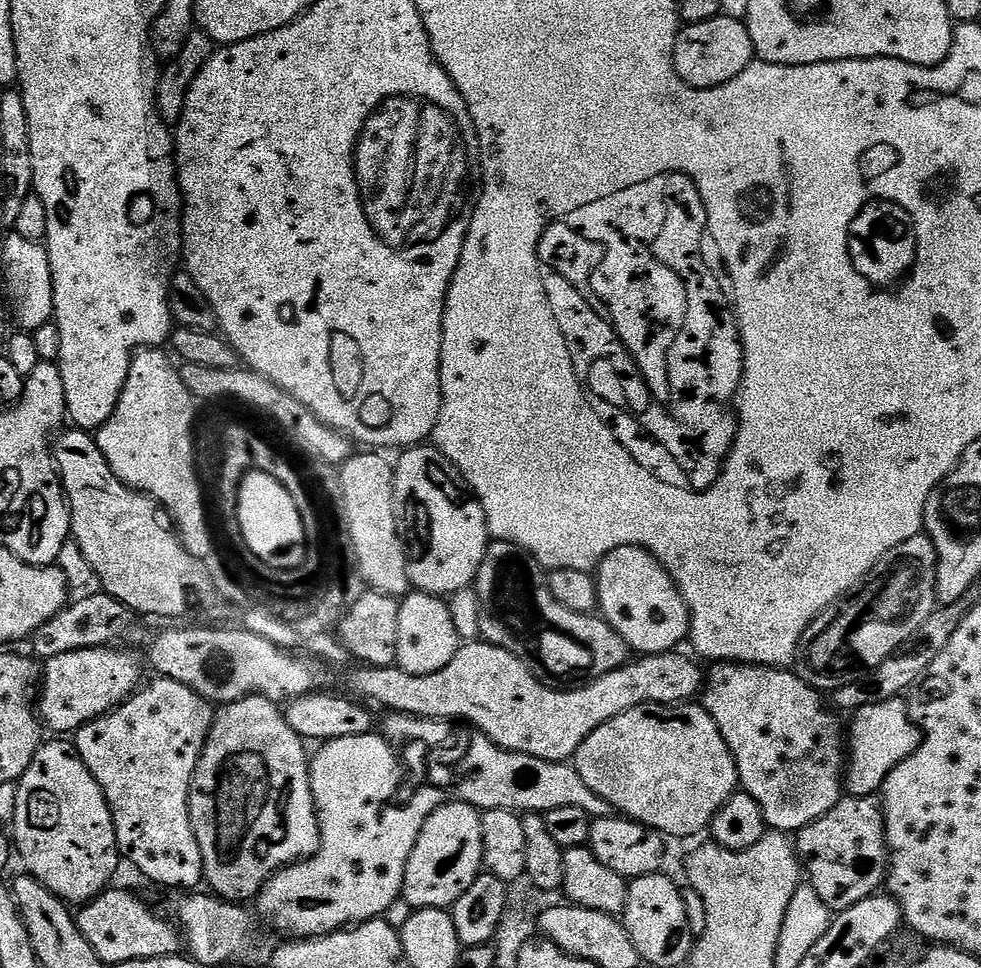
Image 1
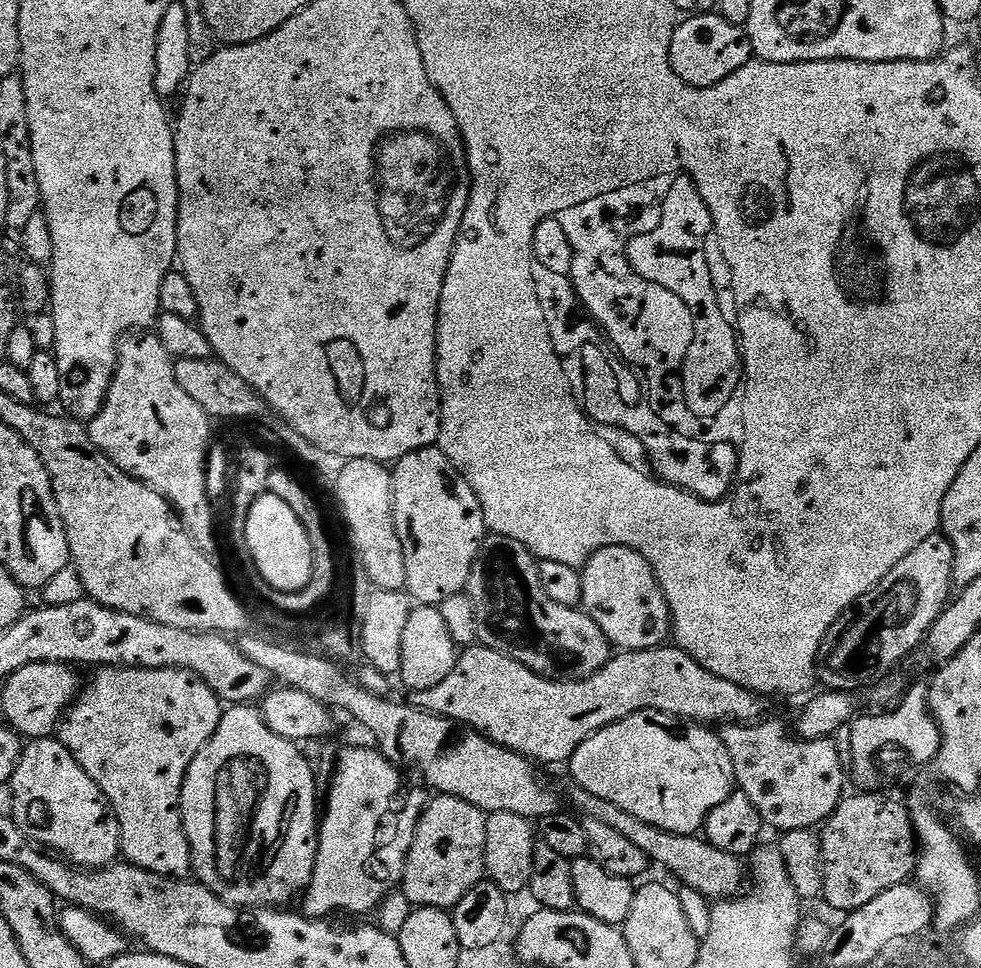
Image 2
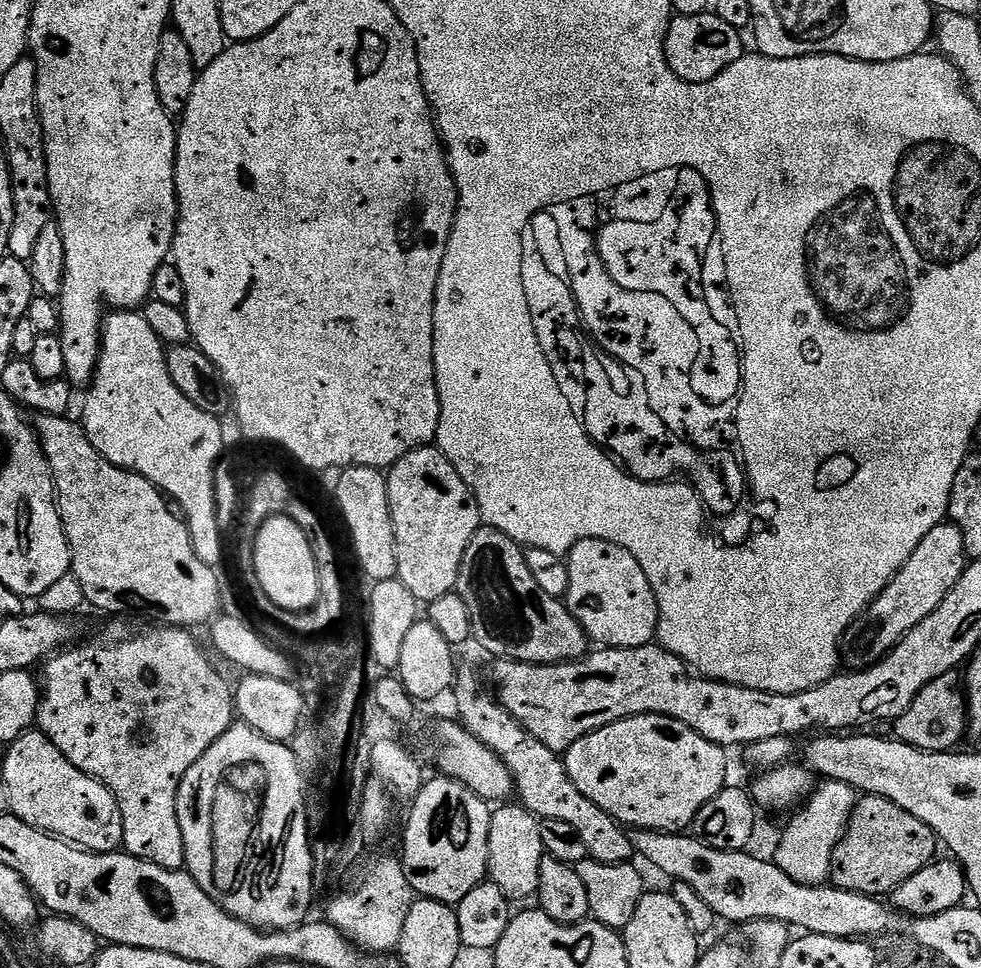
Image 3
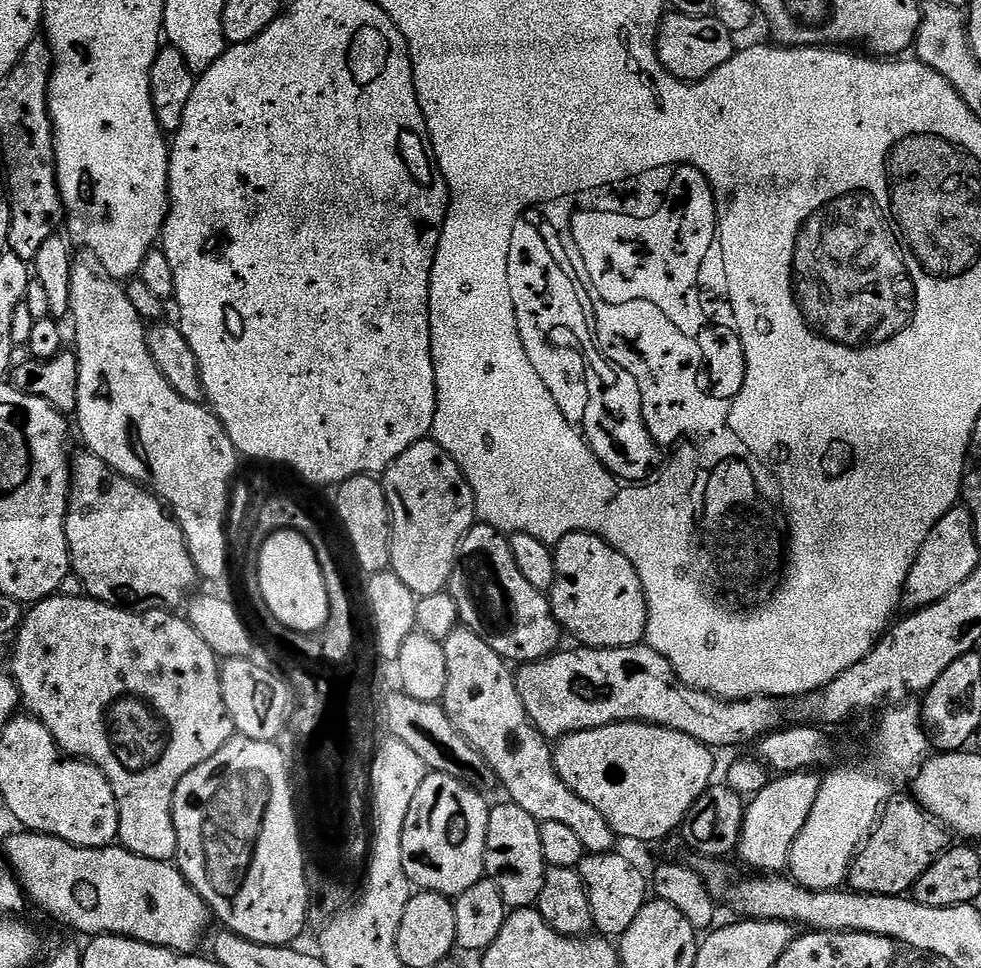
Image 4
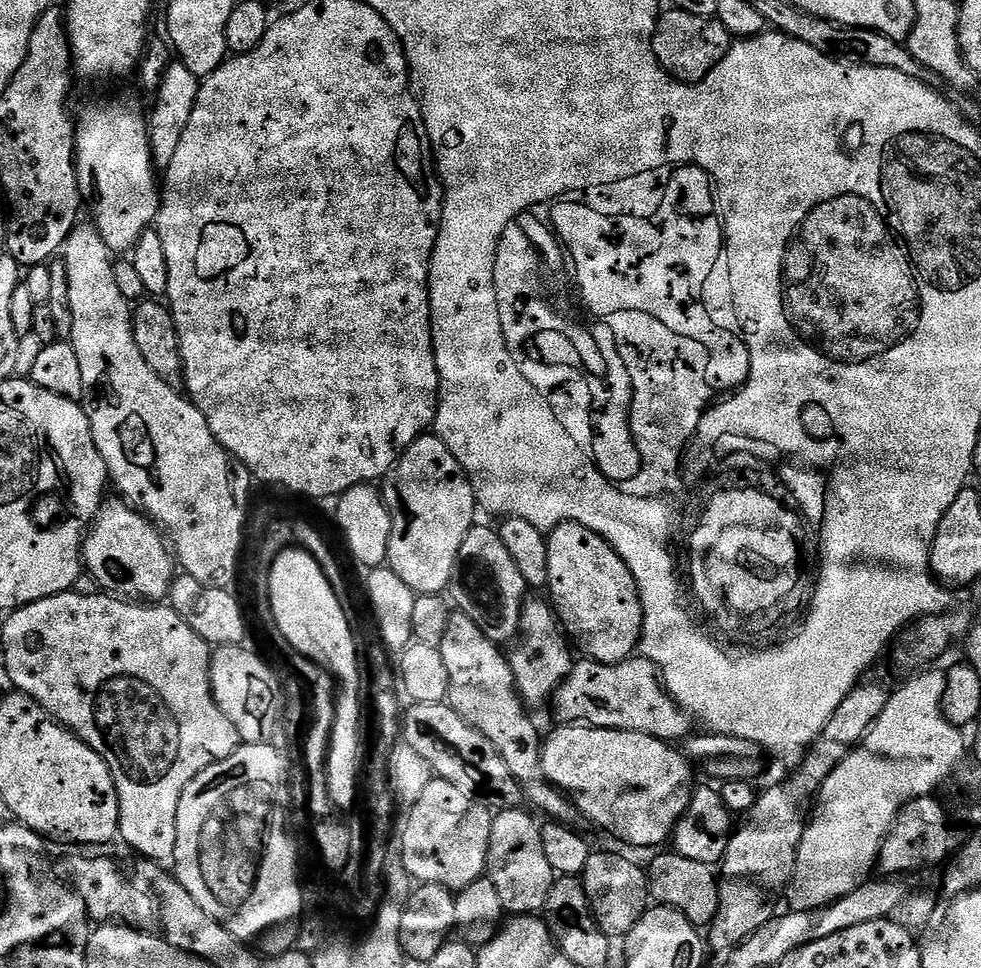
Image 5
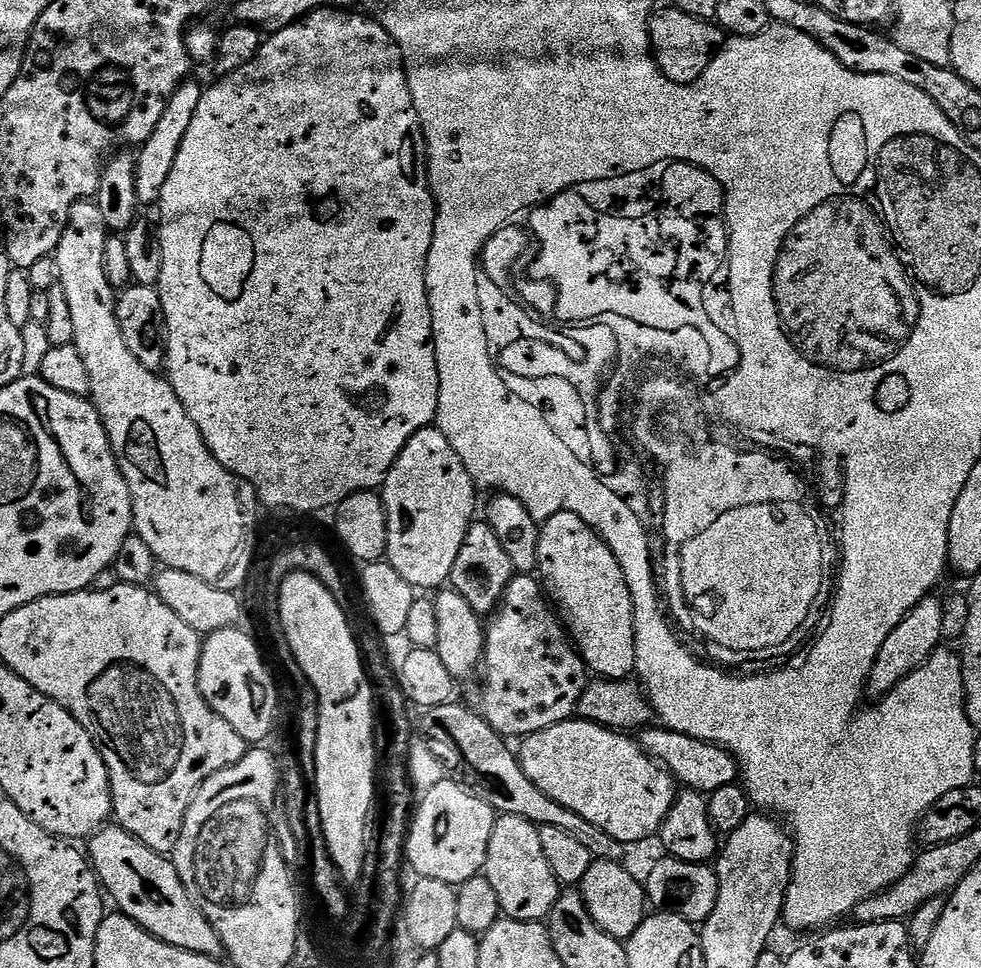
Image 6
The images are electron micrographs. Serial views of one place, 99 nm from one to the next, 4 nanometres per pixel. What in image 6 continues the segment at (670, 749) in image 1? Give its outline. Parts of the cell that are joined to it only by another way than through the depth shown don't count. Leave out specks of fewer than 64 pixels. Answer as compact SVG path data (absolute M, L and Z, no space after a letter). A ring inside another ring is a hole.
M573 718L546 730L523 737L518 747L519 771L534 782L538 790L554 802L568 807L574 814L581 815L599 830L604 830L622 844L638 842L659 833L670 806L676 801L678 785L667 768L656 763L631 735L614 728L605 728L592 720Z

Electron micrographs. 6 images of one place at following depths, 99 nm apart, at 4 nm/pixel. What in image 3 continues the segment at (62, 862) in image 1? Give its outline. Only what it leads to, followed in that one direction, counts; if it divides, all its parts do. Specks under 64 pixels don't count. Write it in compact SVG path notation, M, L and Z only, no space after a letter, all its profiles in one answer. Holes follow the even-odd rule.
M25 732L5 752L2 783L10 790L11 815L89 852L115 852L123 845L122 810L112 791L78 770L43 732Z

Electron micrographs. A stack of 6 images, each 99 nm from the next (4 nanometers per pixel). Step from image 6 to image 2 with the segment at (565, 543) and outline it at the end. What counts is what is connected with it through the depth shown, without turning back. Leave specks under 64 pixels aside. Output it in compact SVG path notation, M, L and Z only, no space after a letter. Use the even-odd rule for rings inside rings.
M606 546L591 556L580 573L582 611L606 634L609 644L626 652L658 648L669 639L672 615L654 570L642 554L626 546Z

